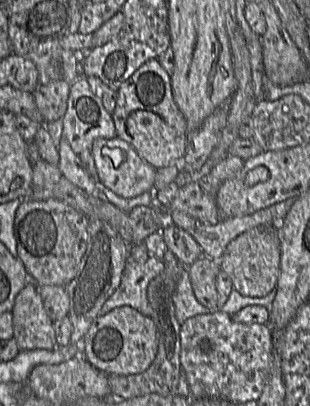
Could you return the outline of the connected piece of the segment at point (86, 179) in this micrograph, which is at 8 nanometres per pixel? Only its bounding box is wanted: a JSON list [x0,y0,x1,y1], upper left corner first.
[58,136,100,197]

